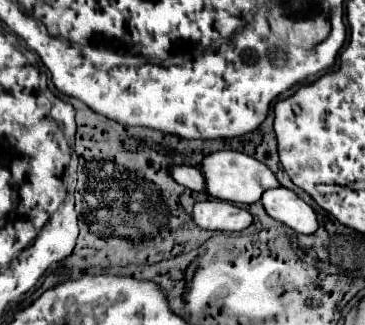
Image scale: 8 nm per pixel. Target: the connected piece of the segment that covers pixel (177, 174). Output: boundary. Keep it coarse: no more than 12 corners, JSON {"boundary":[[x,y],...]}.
{"boundary":[[173,167],[177,183],[203,193],[205,177],[195,167]]}

